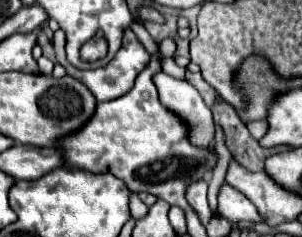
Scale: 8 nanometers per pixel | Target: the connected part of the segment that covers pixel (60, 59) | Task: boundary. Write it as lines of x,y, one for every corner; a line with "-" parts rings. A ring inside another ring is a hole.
61,29
55,31
53,47
55,47
55,53
57,53
57,63
61,63
71,77
83,81
83,83
91,89
91,93
95,95
97,101
111,101
111,99
117,99
117,97
129,93
131,87
133,87
133,83
135,83
135,77
137,77
137,75
149,65
149,61
151,61
151,55
145,51
145,47
139,43
139,39
135,37
135,33
129,31
129,29
127,29
125,35
123,35
123,45
121,45
119,53
117,53
105,67
94,70
82,71
73,67
71,63
67,63
67,59
65,59
65,33
63,33

